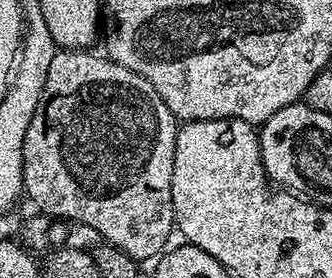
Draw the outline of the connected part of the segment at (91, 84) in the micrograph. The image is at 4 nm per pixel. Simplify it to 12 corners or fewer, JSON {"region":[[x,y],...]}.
{"region":[[58,49],[22,186],[137,261],[176,231],[179,120]]}

